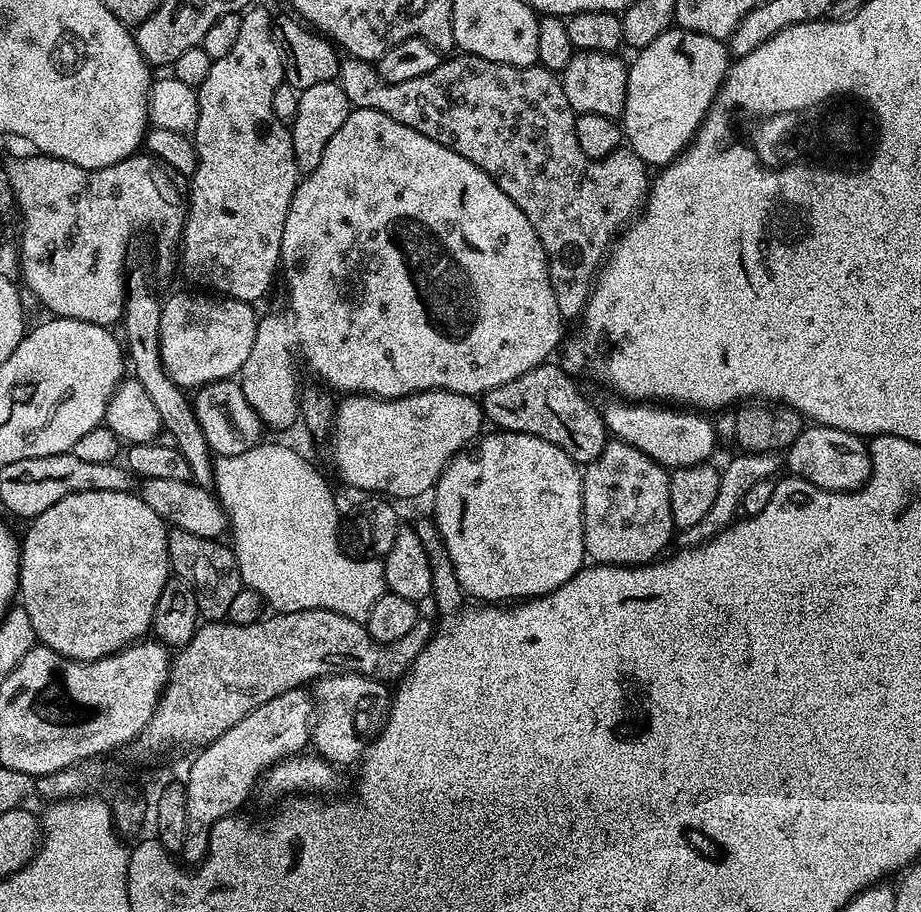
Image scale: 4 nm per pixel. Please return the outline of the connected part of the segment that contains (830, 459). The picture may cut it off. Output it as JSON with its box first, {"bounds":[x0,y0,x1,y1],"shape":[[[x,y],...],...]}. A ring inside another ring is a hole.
{"bounds":[786,424,872,492],"shape":[[[812,424],[800,431],[786,450],[786,468],[791,475],[801,476],[828,492],[857,492],[872,477],[872,459],[867,443],[846,430],[825,424]]]}

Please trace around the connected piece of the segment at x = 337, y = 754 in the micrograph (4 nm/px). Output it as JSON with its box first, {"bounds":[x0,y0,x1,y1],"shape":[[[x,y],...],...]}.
{"bounds":[311,672,390,766],"shape":[[[351,672],[341,676],[324,676],[311,685],[312,699],[316,701],[316,715],[312,721],[311,747],[315,755],[333,766],[355,765],[367,752],[370,741],[380,731],[390,707],[390,688],[387,683],[373,680],[370,676],[359,676]]]}

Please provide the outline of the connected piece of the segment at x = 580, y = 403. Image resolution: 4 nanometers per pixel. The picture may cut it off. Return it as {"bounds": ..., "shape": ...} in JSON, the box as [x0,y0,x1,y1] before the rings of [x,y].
{"bounds":[482,362,610,466],"shape":[[[545,362],[534,370],[522,374],[514,382],[506,382],[494,390],[483,393],[482,411],[487,423],[505,432],[534,434],[554,442],[578,466],[586,466],[602,454],[610,433],[604,424],[601,409],[595,408],[580,393],[577,381],[564,371],[559,363]]]}

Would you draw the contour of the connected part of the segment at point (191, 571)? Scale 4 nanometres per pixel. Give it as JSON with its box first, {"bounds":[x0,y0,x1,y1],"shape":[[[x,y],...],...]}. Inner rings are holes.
{"bounds":[168,528,242,622],"shape":[[[172,528],[168,534],[168,563],[171,571],[179,580],[186,582],[190,590],[194,590],[194,598],[198,598],[200,618],[204,622],[223,621],[242,587],[236,553],[227,543],[220,543],[224,542],[202,538],[181,528]]]}

